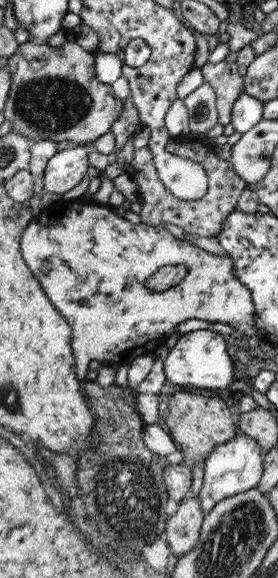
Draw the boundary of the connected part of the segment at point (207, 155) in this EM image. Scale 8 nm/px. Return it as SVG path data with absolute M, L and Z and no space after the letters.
M189 137L170 138L165 145L168 153L178 157L200 162L207 178L206 194L197 201L182 201L174 198L155 174L153 158L147 146L133 148L132 161L129 162L125 173L136 184L138 201L140 202L139 219L146 226L160 226L162 223L180 227L184 232L198 237L214 238L220 233L224 218L235 210L236 203L242 191L246 188L245 181L237 177L229 161L218 159L214 146L202 139L194 140Z

